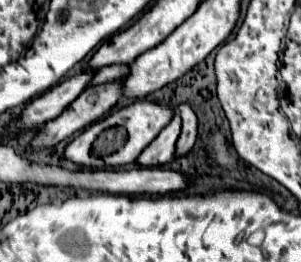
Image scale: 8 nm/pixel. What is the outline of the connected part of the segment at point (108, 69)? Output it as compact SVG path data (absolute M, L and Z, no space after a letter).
M106 65L104 69L100 69L100 73L94 75L90 85L98 85L98 83L104 83L104 81L114 81L122 73L128 73L128 67L124 67L124 65Z

